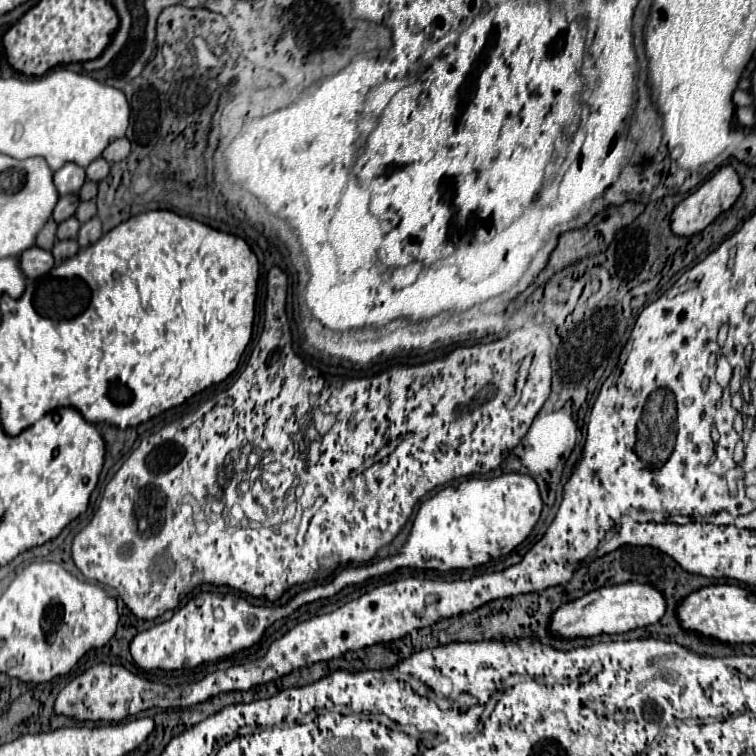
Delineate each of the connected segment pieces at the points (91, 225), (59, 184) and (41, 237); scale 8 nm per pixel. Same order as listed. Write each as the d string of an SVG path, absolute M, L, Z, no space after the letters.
M90 218L88 222L84 222L82 226L80 226L80 232L78 232L78 244L80 244L80 248L86 248L86 246L90 246L92 242L96 242L98 238L102 236L102 226L100 226L100 220L98 218Z
M64 164L60 170L54 172L54 184L60 196L76 194L84 182L86 182L86 174L84 168L80 168L78 164Z
M50 218L50 220L46 222L46 226L38 232L38 236L36 236L36 246L44 248L44 250L50 250L52 244L54 244L54 240L56 240L56 226L58 226L58 224Z

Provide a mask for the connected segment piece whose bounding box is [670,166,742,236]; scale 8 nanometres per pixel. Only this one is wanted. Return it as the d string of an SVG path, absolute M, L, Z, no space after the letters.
M722 166L722 170L718 170L708 182L704 182L694 194L690 194L684 202L680 202L672 216L670 216L670 228L676 236L692 236L696 232L702 232L720 212L726 212L736 198L742 192L742 184L738 180L738 174L734 172L732 166Z

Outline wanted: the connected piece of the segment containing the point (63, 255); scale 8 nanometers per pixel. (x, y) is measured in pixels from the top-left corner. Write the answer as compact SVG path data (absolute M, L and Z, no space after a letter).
M58 240L58 242L54 244L54 248L52 248L52 256L56 258L56 262L62 262L62 260L66 260L66 258L76 256L76 252L78 252L76 240Z

